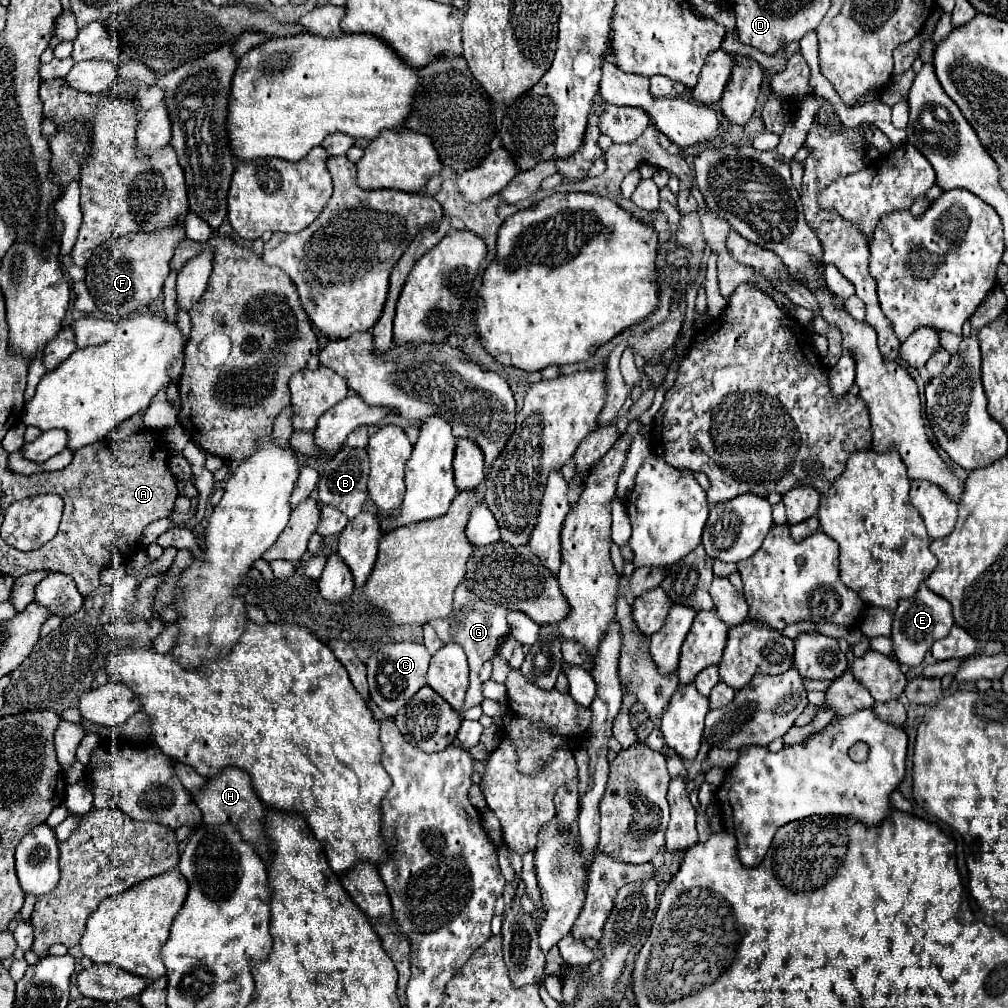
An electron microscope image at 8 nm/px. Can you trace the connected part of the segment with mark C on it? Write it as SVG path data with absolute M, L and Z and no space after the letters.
M390 642L368 658L366 672L368 672L370 694L386 716L394 718L396 712L402 706L406 706L406 702L420 690L420 686L426 684L428 662L430 662L428 650L424 648L424 644L416 642Z

